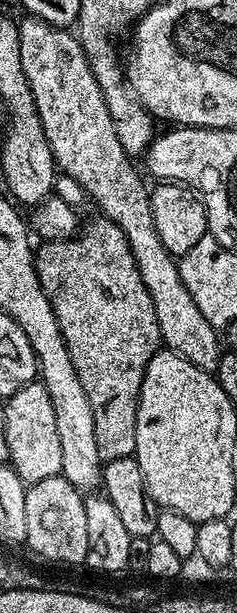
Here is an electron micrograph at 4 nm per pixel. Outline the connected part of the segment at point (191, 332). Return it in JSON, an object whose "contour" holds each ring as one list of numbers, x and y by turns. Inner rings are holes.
{"contour":[[27,17,24,20,24,23,18,24,21,65,25,69,25,77,29,81,29,89,33,93,33,101,37,105,37,113,41,117,43,132,49,141,49,149,55,158,56,168,62,174,64,171,73,182,80,183,91,194,92,201,103,210,100,212,116,223,125,233,137,269,141,273,141,281,145,281,145,289,151,291,151,300,157,313,162,342,174,345,180,355,184,355,193,365,197,365,197,369,210,373,218,372,221,358,220,332,213,325,209,325,205,317,201,317,201,311,197,309,197,305,193,305,193,299,189,297,189,291,185,289,181,281,176,256,170,255,165,245,161,245,161,237,157,237,148,184,145,185,139,180,139,175,131,164,134,163,132,156,127,154,117,137,115,123,111,120,107,103,99,94,99,86,91,78,78,38,66,30,49,27,37,18]]}

